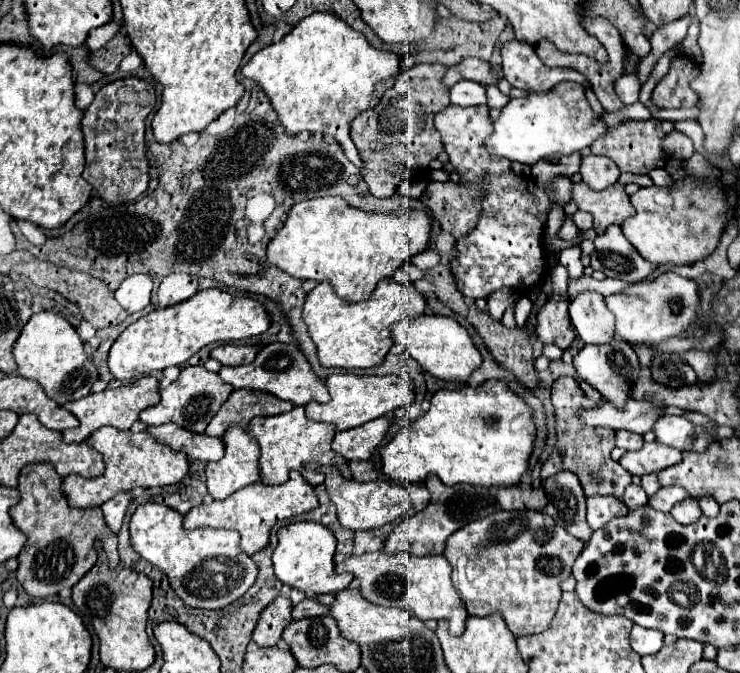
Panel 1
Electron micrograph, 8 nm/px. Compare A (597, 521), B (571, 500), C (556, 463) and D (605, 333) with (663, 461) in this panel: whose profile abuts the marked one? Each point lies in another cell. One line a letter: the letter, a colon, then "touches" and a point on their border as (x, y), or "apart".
A: apart
B: apart
C: touches (625, 468)
D: apart

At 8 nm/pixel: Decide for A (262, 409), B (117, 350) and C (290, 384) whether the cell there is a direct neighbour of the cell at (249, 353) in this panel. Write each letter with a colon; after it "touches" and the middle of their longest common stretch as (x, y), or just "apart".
A: apart
B: touches (229, 342)
C: touches (243, 364)

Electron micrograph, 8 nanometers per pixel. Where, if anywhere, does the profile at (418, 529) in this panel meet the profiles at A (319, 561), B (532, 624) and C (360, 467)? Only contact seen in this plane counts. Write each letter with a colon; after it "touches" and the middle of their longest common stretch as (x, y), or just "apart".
A: apart
B: touches (464, 526)
C: apart

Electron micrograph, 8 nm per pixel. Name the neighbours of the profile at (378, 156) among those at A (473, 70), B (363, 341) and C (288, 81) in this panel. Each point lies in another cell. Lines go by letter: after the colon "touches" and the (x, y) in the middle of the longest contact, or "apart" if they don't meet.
A: touches (442, 79)
B: apart
C: touches (364, 111)

